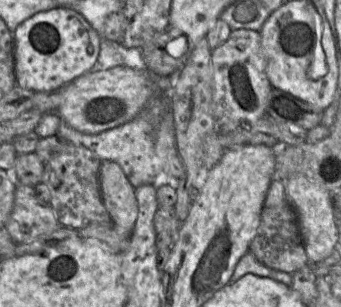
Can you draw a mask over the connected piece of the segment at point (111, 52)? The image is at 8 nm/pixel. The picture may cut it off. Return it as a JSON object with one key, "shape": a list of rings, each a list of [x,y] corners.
{"shape":[[[101,39],[99,57],[93,70],[105,70],[116,66],[128,66],[136,70],[147,70],[141,49],[128,49],[115,41]]]}

